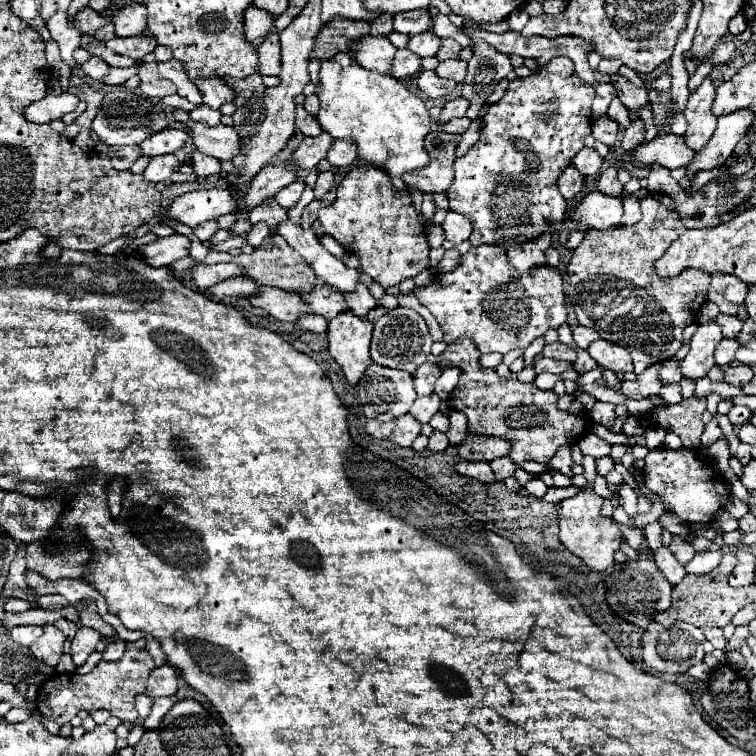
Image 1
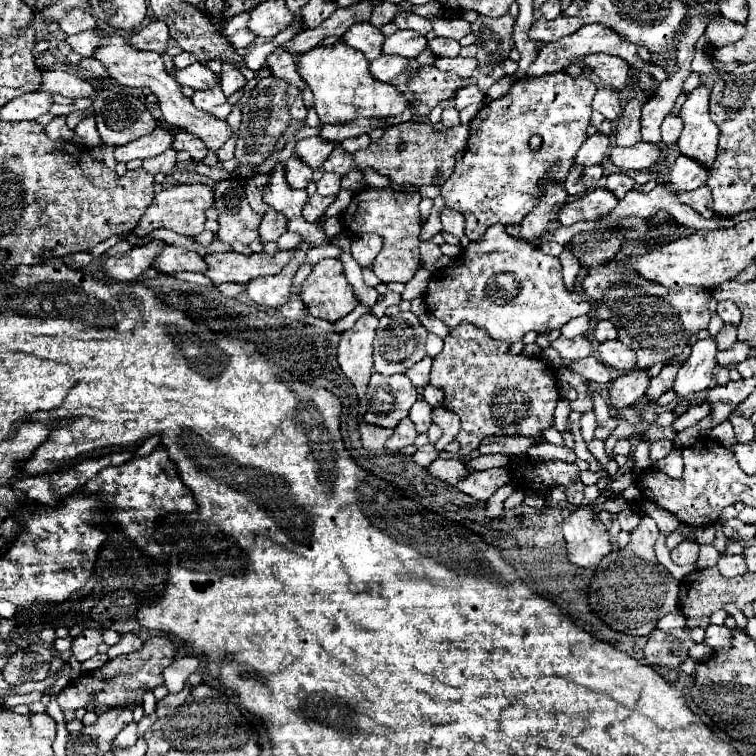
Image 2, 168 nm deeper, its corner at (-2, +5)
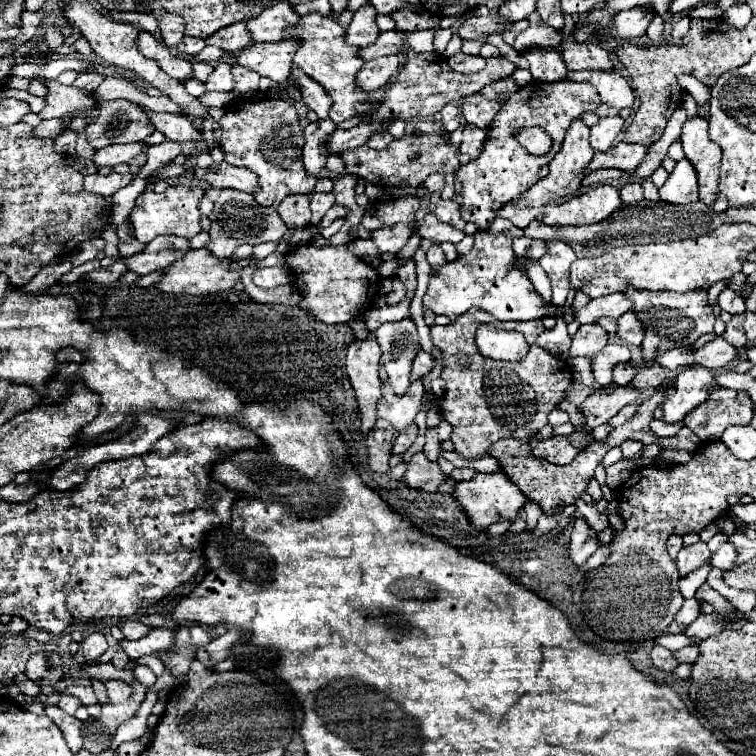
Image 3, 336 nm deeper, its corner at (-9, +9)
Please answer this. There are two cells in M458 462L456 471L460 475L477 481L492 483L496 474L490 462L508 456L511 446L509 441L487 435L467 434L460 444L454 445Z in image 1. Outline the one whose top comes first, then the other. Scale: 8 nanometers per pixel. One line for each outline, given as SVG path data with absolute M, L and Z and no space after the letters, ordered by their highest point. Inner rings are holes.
M467 434L460 444L454 445L458 460L492 462L508 456L509 441L487 435Z
M458 460L458 462L456 462L456 471L458 471L460 475L474 478L477 481L483 481L485 483L492 483L496 480L496 474L492 471L490 462L487 461Z

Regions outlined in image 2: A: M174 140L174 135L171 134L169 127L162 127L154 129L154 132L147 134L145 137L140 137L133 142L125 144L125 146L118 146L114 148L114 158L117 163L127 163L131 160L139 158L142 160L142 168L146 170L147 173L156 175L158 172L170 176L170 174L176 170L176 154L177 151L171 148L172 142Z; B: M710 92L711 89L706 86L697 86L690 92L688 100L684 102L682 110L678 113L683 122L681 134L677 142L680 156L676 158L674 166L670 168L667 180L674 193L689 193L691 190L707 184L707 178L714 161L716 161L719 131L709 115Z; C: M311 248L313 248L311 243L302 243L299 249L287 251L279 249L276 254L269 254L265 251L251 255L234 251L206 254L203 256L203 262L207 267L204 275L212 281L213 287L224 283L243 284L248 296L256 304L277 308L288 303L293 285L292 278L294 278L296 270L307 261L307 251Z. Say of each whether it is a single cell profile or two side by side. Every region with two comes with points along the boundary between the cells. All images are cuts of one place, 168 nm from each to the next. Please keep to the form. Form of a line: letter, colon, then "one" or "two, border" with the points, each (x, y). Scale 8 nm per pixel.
A: two, border (170, 148), (168, 147), (155, 156), (142, 160)
B: two, border (680, 155), (683, 154), (691, 157), (704, 168), (710, 169)
C: two, border (297, 249), (288, 263), (277, 273), (254, 277), (245, 285)

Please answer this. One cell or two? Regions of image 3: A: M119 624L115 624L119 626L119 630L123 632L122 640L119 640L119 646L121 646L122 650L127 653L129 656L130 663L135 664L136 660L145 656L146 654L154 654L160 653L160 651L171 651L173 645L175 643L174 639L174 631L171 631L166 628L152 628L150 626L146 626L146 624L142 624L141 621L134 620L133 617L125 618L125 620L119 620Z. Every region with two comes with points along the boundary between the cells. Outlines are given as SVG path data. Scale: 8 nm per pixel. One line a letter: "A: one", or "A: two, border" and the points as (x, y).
A: two, border (150, 627), (144, 635), (137, 639), (124, 638)

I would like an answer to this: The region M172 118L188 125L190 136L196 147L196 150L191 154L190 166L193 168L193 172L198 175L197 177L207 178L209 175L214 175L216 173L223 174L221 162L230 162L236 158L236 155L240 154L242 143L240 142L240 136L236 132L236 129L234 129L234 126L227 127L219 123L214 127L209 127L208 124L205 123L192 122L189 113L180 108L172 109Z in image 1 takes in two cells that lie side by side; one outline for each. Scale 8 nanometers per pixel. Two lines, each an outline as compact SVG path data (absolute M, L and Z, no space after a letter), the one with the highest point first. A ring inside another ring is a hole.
M172 109L172 118L188 125L190 136L197 151L220 162L232 161L240 154L242 143L234 126L227 127L222 123L209 127L208 124L192 122L189 113L183 109Z
M197 150L191 154L190 166L193 168L193 172L198 175L197 177L207 178L209 175L224 173L220 160L204 155Z

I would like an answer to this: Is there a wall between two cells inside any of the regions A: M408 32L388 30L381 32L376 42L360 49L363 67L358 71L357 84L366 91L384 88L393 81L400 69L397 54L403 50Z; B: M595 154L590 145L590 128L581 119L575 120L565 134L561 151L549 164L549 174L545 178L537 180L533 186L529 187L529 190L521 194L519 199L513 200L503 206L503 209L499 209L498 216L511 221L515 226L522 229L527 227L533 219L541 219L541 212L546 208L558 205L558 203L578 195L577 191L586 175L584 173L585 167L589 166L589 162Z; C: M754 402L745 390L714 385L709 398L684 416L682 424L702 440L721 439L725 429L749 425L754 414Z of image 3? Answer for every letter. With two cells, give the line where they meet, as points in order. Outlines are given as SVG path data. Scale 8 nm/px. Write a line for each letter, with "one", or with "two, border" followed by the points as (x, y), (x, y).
A: two, border (396, 55), (382, 55), (364, 61)
B: one
C: one

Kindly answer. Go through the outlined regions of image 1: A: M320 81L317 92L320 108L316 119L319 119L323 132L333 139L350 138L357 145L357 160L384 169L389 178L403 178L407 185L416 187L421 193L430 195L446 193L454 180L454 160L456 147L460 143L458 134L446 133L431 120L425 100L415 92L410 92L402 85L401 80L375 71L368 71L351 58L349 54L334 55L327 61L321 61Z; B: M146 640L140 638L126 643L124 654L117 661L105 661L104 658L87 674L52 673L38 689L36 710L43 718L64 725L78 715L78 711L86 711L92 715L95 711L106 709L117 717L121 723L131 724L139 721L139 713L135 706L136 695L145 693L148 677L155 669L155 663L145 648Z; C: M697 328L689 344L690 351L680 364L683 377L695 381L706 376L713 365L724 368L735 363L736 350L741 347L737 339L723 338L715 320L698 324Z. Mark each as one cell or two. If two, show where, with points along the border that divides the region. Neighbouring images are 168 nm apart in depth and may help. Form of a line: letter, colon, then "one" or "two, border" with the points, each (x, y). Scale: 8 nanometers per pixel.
A: two, border (434, 126), (427, 133), (424, 142), (430, 161), (403, 177)
B: one
C: two, border (723, 338), (714, 347), (713, 358), (715, 364)

